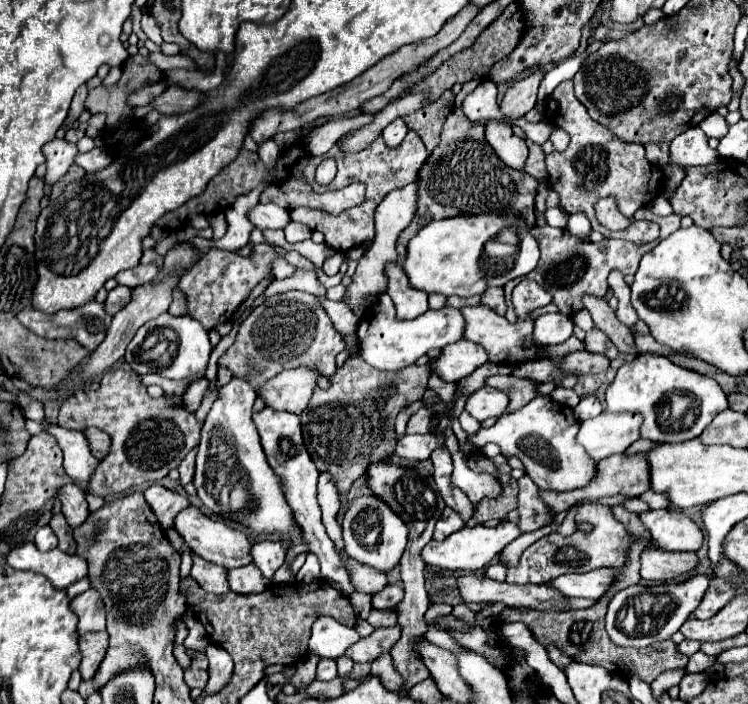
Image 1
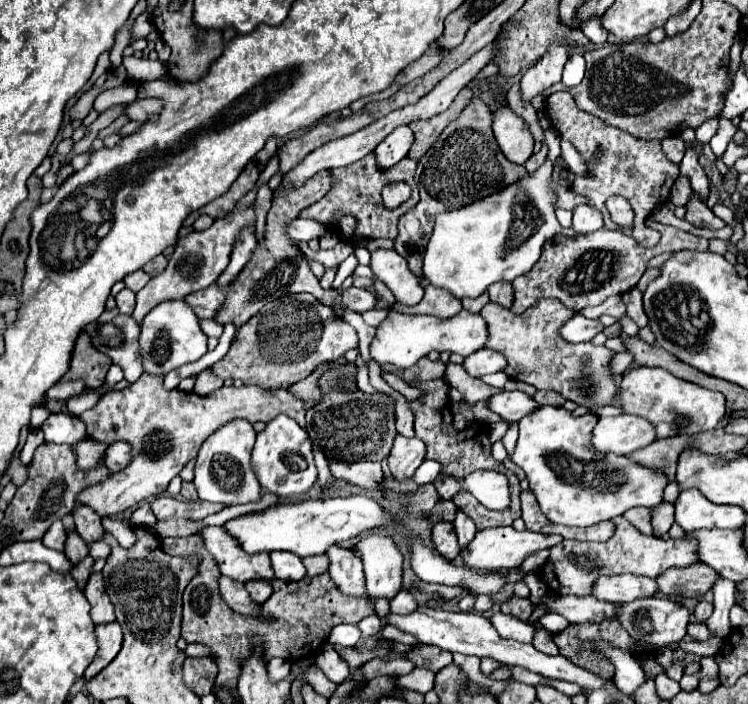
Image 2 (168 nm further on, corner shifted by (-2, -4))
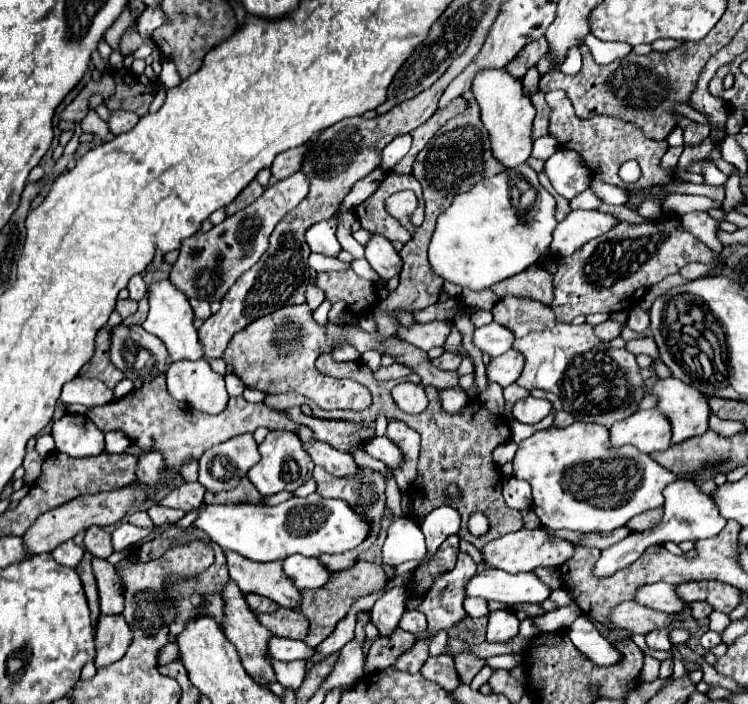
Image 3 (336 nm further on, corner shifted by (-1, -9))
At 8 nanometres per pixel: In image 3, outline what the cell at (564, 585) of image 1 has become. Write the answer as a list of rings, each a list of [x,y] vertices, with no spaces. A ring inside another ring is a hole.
[[[653,583],[639,587],[635,601],[665,613],[681,613],[687,607],[687,603],[675,593],[675,587],[669,583]]]

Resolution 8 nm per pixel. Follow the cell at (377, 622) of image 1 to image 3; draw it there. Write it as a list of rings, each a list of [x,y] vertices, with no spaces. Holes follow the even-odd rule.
[[[439,631],[437,635],[431,637],[431,645],[429,645],[429,653],[433,657],[439,657],[439,655],[445,655],[447,653],[447,647],[449,647],[449,635],[445,631]]]

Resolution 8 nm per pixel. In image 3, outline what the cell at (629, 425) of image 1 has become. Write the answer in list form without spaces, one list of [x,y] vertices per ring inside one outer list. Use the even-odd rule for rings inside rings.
[[[659,409],[637,411],[629,419],[611,427],[613,447],[635,445],[641,453],[665,451],[671,443],[671,423]]]

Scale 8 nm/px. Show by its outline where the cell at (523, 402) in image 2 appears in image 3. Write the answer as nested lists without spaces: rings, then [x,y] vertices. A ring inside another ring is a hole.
[[[527,397],[515,403],[513,407],[513,417],[521,423],[539,423],[541,419],[545,419],[551,413],[551,403],[547,399],[535,399],[535,397]]]

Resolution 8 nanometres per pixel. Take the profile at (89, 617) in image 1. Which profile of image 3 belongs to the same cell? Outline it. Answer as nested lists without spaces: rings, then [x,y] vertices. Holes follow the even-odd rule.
[[[93,557],[93,573],[97,577],[99,587],[99,601],[101,601],[101,613],[103,615],[117,615],[123,611],[123,581],[117,575],[115,565],[111,565],[105,559]]]

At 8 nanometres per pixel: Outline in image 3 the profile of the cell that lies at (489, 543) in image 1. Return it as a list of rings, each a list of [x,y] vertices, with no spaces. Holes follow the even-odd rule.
[[[521,529],[515,533],[509,533],[501,539],[495,539],[487,543],[481,553],[485,557],[485,563],[495,569],[503,569],[507,573],[519,573],[519,571],[533,571],[537,567],[561,567],[573,557],[575,545],[571,541],[559,539],[555,535],[549,535],[545,529]]]

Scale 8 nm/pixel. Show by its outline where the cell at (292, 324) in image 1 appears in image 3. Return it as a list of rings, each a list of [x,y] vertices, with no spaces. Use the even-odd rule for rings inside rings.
[[[307,303],[281,307],[281,309],[265,315],[265,317],[249,323],[245,329],[241,329],[237,335],[233,335],[223,359],[225,359],[225,363],[233,365],[233,373],[247,387],[263,391],[265,395],[297,391],[297,393],[313,399],[321,409],[361,411],[373,403],[367,387],[363,387],[361,383],[350,379],[333,379],[329,375],[319,373],[315,367],[315,359],[321,353],[331,353],[335,347],[339,347],[343,343],[357,347],[361,353],[375,349],[381,355],[393,355],[397,359],[397,363],[411,367],[421,377],[423,385],[433,385],[437,389],[457,385],[459,375],[455,371],[441,371],[441,369],[433,367],[427,353],[413,347],[411,343],[401,341],[395,335],[393,337],[381,337],[379,333],[365,333],[359,325],[353,325],[353,327],[327,325],[327,327],[321,327],[313,319],[313,313],[311,313]]]

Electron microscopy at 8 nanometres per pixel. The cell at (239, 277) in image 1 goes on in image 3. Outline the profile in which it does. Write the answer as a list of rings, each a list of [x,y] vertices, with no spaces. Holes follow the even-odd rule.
[[[191,299],[191,307],[193,307],[193,313],[195,313],[195,317],[199,317],[199,319],[207,319],[207,317],[211,317],[211,309],[209,309],[209,303],[207,301],[199,301],[199,299]]]

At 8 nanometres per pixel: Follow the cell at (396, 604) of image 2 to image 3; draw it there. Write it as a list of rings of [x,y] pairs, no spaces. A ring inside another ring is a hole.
[[[415,609],[405,611],[405,615],[401,619],[401,629],[409,631],[413,635],[421,635],[427,629],[427,619],[425,619],[425,615],[421,611],[415,611]]]

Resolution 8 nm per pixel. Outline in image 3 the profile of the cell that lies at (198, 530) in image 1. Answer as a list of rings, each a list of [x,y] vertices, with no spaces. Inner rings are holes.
[[[227,553],[229,575],[235,579],[243,593],[255,593],[269,597],[281,607],[295,609],[301,603],[301,591],[295,583],[285,575],[283,565],[273,563],[255,563],[245,559],[239,553]]]

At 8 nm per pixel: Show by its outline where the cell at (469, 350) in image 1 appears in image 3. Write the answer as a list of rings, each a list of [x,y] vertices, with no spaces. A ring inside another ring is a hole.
[[[509,349],[507,353],[491,359],[491,363],[487,365],[487,377],[489,381],[507,387],[517,381],[517,377],[523,371],[523,365],[525,365],[525,357],[517,349]]]

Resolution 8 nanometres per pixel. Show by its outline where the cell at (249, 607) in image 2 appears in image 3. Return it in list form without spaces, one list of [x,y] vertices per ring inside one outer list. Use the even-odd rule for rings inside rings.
[[[279,607],[275,613],[261,613],[257,615],[259,623],[265,625],[273,635],[287,637],[287,639],[305,639],[309,633],[309,619],[305,615]]]

